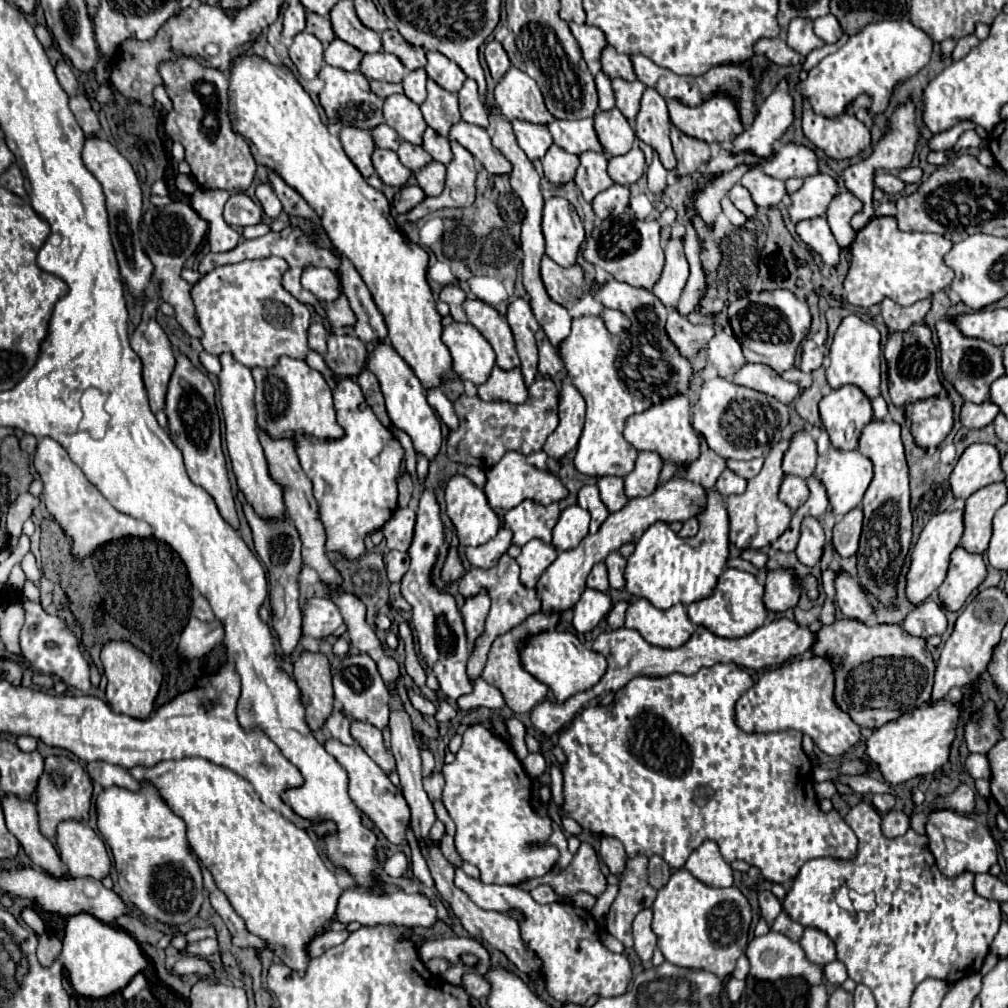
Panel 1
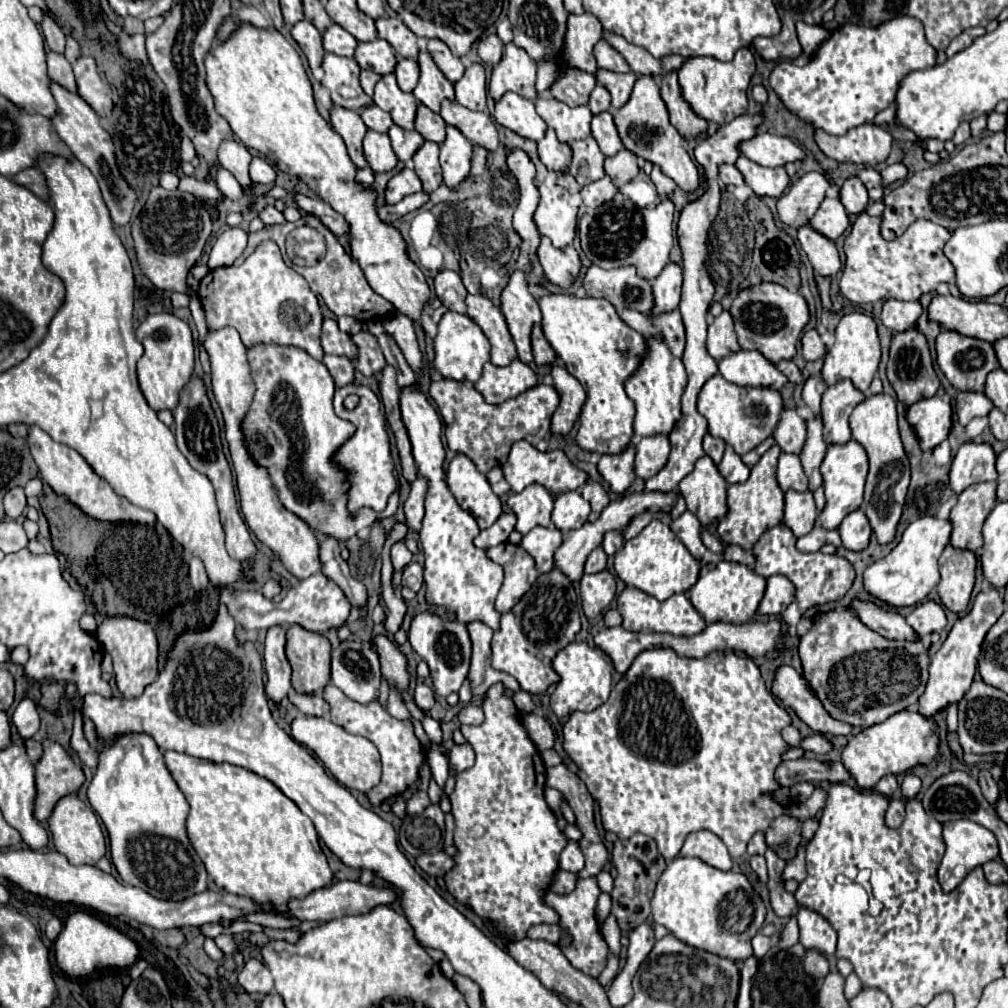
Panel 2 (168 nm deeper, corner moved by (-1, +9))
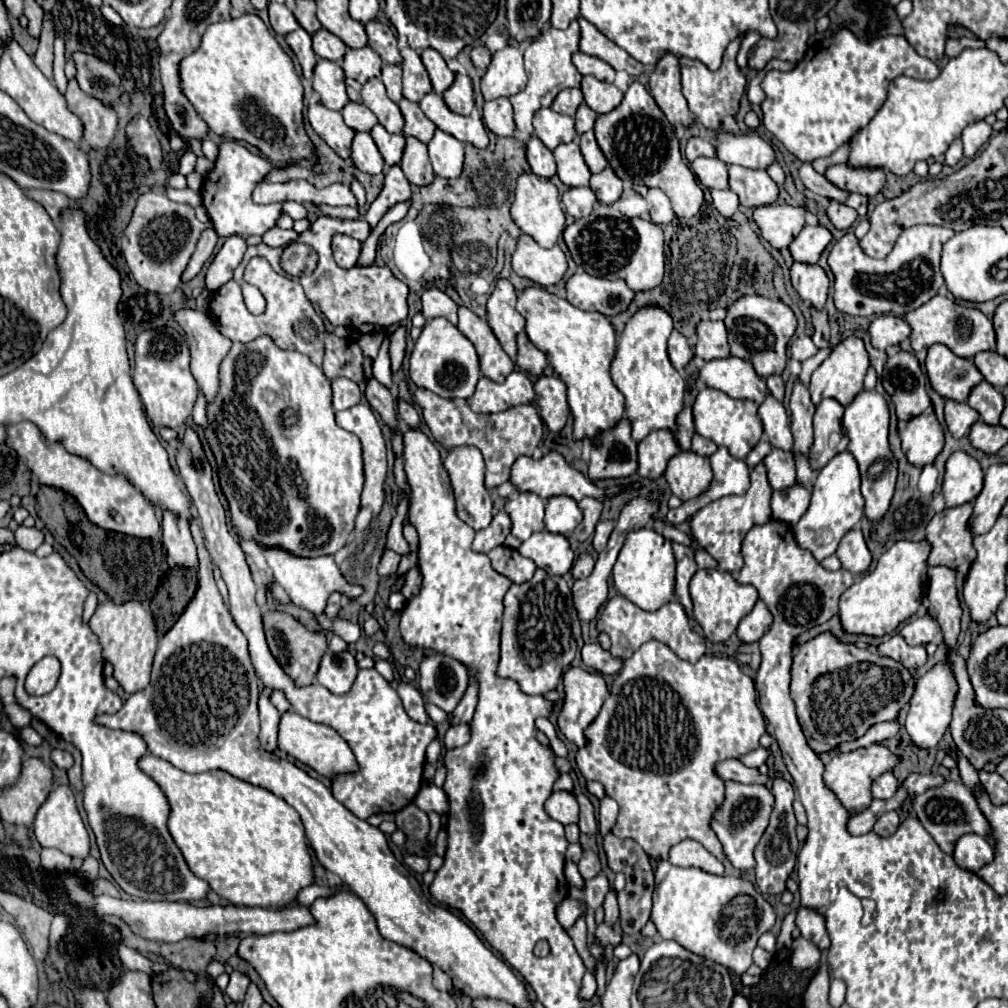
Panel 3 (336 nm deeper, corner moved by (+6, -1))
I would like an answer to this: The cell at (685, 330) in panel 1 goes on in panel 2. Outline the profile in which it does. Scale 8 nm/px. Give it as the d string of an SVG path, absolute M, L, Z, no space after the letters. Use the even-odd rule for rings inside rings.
M623 309L619 311L619 317L631 329L639 331L643 337L659 337L675 357L683 355L685 329L683 329L683 321L677 309L671 313L661 313L661 315L645 315L639 311Z

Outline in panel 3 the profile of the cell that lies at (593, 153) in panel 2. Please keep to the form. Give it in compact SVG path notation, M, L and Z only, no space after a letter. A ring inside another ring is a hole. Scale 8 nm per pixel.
M576 141L558 145L554 151L554 161L556 161L556 175L560 181L568 187L586 187L590 179L590 171L580 155L580 147Z

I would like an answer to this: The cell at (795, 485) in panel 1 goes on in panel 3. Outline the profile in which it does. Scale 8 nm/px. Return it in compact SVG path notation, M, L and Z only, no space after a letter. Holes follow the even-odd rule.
M772 449L762 463L766 465L768 471L768 481L772 489L784 489L792 487L796 483L796 469L794 469L794 457L790 451L782 449Z

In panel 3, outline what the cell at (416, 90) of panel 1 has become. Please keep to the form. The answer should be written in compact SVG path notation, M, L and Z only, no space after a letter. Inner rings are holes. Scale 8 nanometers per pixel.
M384 65L380 79L388 91L388 97L394 103L398 103L402 99L402 69L400 69L400 65Z

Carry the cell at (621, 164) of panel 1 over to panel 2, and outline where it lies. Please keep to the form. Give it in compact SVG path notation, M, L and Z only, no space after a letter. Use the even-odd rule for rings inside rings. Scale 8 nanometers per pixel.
M621 149L617 155L605 159L605 173L615 181L615 185L625 185L639 173L637 155L629 149Z

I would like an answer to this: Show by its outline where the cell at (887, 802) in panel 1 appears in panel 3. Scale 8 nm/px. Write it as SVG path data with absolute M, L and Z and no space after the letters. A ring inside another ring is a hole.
M886 771L872 783L872 797L874 799L890 799L898 791L898 787L900 787L900 781L892 775L892 771Z

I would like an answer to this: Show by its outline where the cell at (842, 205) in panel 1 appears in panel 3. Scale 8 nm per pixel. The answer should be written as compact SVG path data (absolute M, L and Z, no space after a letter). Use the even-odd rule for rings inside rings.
M806 225L790 243L790 253L798 263L816 263L824 247L832 241L832 233L822 225Z

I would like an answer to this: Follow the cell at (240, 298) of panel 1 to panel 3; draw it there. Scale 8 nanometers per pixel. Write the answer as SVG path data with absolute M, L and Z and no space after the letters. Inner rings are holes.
M254 257L246 265L244 279L252 285L256 285L262 295L266 297L266 311L262 315L252 315L248 313L242 291L236 281L228 281L222 289L218 289L212 297L212 315L216 327L232 341L242 341L248 343L260 335L270 335L278 347L282 349L296 349L312 359L314 365L322 365L324 357L324 339L326 339L326 327L324 319L314 311L312 303L306 299L302 285L290 277L278 275L270 263L264 257Z

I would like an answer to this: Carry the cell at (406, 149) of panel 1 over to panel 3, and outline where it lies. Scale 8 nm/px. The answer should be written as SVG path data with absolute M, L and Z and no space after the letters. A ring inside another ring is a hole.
M374 125L370 131L374 143L378 145L386 165L396 165L402 159L402 151L404 151L404 135L394 135L388 133L382 125Z

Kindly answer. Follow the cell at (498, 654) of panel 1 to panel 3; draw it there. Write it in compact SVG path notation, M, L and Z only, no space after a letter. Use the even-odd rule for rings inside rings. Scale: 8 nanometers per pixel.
M536 569L530 581L512 585L504 597L502 655L498 675L518 681L522 691L528 695L544 695L558 687L564 671L570 667L578 651L578 635L580 621L572 603L568 583L560 575L548 575L544 569Z

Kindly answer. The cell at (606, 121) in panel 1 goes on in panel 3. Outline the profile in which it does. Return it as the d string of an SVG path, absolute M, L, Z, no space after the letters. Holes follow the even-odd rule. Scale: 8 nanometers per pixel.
M588 131L588 133L580 135L580 151L582 151L582 157L584 157L590 173L600 173L608 167L608 161L604 159L600 147L596 145L594 131Z

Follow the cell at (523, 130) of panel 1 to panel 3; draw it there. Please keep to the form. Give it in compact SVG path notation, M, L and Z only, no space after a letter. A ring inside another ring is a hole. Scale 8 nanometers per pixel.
M506 97L494 99L494 101L486 101L484 103L484 111L482 111L482 119L486 123L486 127L496 133L496 135L514 135L514 123L512 123L512 105Z

